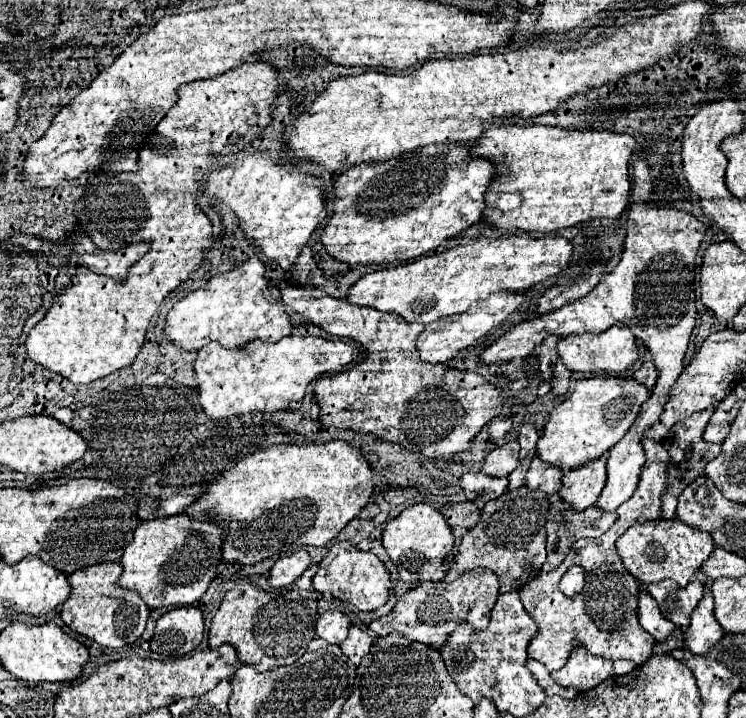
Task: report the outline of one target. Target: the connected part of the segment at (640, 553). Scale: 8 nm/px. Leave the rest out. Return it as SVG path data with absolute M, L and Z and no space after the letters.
M660 519L660 521L642 523L642 525L632 525L616 541L616 547L624 567L640 583L672 579L684 587L692 579L692 575L700 569L700 565L708 559L708 555L714 551L714 541L708 533L700 529L692 529L690 525L684 525L680 519L670 519L670 521Z

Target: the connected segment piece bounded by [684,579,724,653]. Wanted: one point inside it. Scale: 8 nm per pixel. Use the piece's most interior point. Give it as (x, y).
(704, 631)

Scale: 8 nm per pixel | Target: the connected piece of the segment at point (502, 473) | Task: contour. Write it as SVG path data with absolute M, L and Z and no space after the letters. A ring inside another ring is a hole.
M510 441L502 447L496 447L486 455L482 471L492 477L508 477L518 467L518 451L518 441Z

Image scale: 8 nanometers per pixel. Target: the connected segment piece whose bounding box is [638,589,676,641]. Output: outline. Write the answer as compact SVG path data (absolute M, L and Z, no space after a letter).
M642 589L638 593L638 619L642 629L648 631L656 641L666 641L676 631L676 625L662 617L656 601Z

